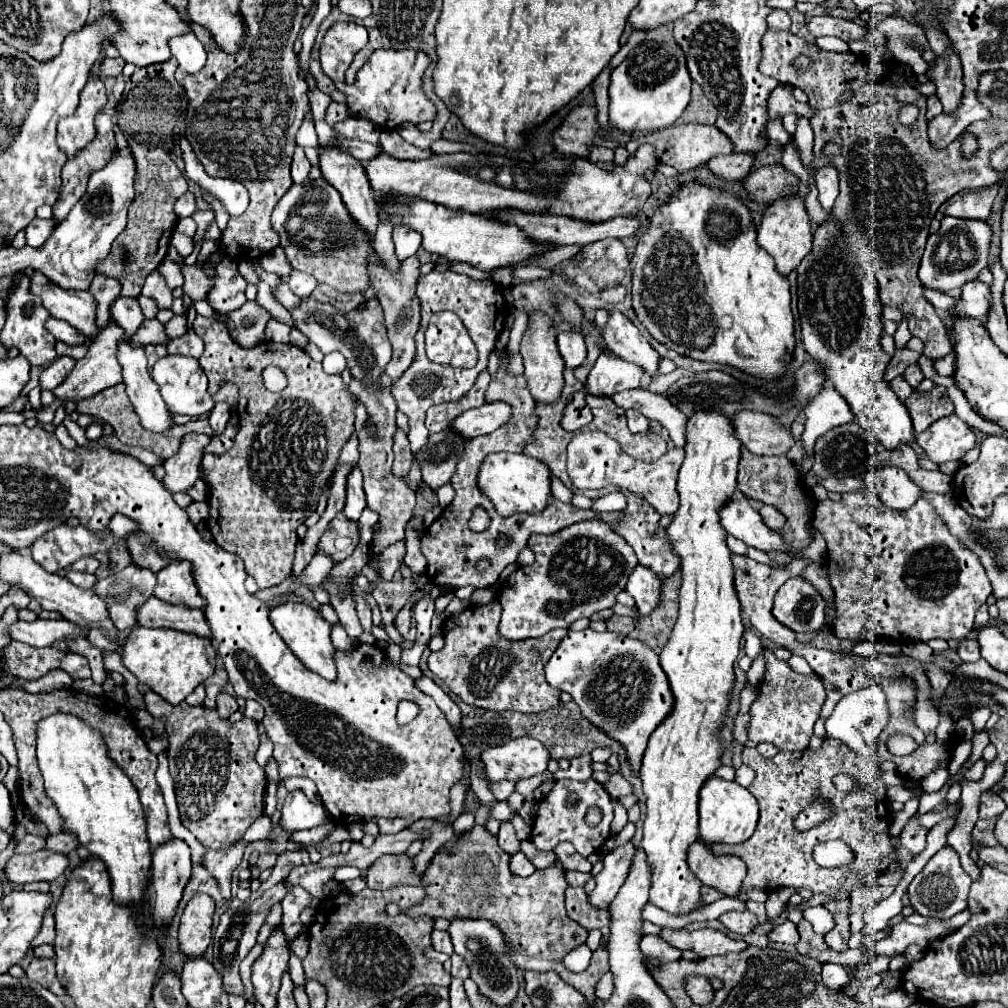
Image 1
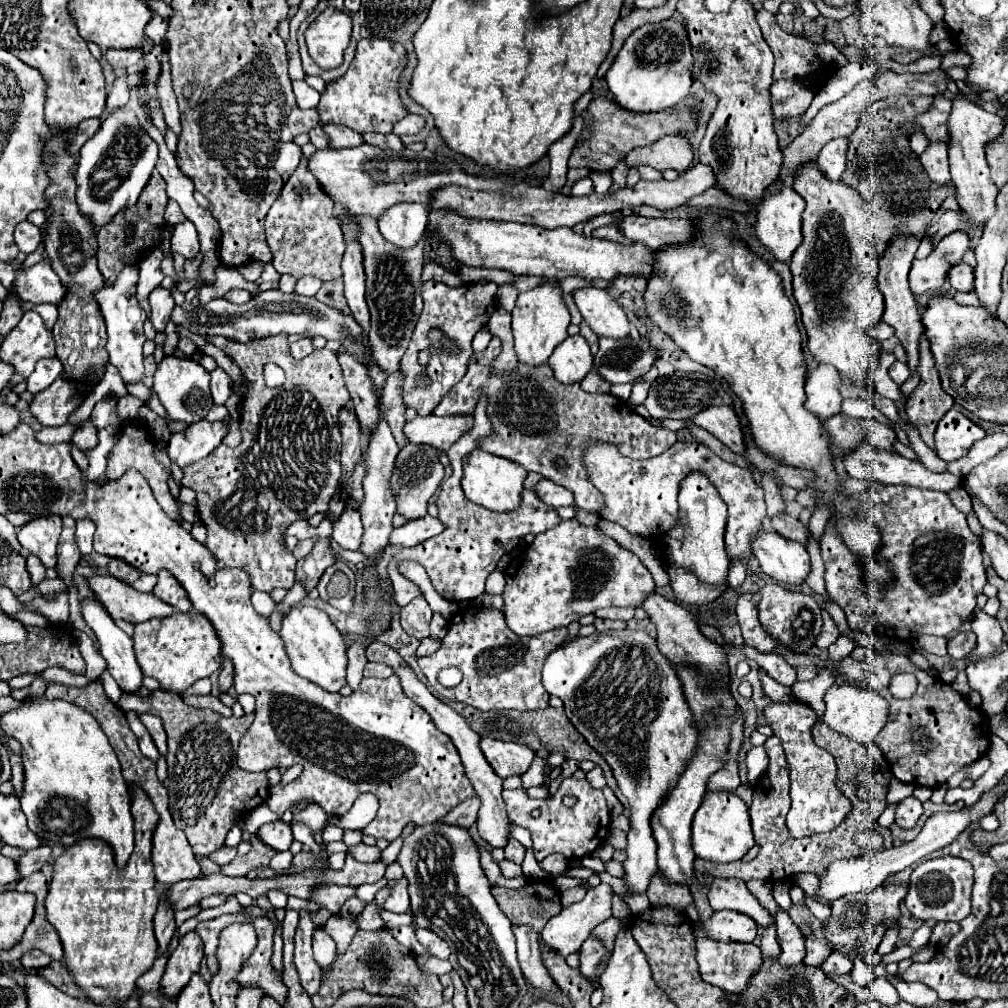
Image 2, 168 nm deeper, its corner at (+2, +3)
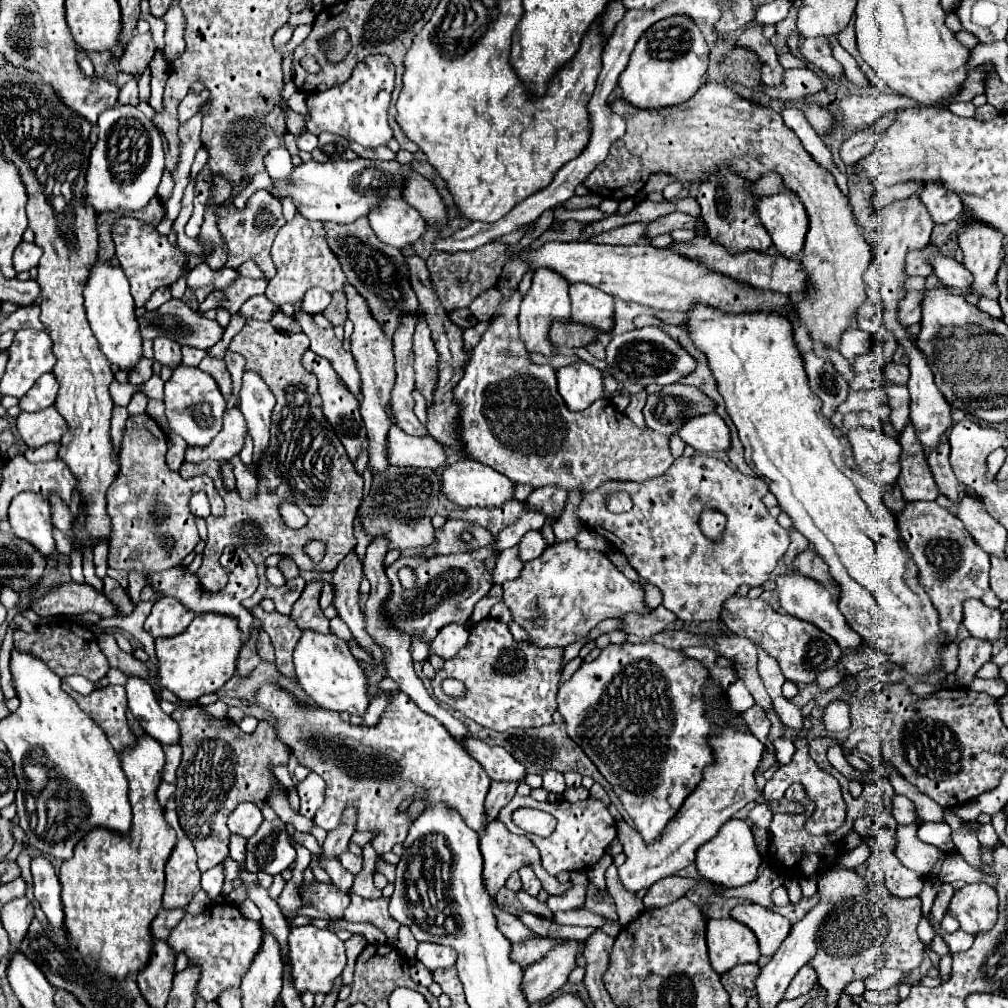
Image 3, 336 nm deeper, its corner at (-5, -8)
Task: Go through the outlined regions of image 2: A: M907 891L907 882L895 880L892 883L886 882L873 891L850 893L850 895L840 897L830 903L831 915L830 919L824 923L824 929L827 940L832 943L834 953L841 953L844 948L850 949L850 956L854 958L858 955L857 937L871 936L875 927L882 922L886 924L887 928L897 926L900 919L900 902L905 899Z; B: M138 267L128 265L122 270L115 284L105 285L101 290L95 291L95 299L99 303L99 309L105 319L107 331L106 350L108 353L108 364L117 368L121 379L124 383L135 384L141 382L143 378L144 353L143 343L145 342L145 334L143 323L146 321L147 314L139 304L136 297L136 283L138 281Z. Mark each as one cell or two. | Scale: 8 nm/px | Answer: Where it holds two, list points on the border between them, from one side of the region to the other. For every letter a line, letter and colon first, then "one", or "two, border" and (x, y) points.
A: one
B: one

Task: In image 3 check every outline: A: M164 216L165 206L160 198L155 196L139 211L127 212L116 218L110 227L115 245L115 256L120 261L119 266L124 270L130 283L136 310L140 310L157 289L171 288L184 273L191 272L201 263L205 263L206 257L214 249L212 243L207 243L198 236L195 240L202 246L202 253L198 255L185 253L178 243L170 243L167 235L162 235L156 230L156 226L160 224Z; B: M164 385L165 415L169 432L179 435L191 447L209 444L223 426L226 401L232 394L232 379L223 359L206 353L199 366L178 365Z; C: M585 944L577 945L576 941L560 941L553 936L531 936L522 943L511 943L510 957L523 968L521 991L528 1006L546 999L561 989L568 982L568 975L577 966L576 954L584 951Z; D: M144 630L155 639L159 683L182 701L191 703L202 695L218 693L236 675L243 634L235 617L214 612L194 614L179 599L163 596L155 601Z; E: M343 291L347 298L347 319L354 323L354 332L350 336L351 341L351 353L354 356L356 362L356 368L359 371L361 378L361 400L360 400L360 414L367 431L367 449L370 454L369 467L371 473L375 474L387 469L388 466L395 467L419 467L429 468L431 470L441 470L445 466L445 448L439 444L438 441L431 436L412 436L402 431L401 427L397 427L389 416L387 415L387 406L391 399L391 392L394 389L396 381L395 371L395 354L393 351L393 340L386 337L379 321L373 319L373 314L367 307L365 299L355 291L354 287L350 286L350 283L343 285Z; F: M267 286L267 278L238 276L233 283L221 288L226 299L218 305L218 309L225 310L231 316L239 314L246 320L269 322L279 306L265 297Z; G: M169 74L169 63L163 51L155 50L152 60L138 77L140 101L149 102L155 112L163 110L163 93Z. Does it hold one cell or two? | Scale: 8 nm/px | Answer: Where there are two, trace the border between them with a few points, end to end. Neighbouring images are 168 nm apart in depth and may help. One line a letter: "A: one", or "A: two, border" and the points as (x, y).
A: two, border (126, 214), (149, 222), (155, 227)
B: two, border (199, 366), (201, 370), (207, 372), (213, 378), (226, 400)
C: two, border (560, 941), (539, 960), (523, 968)
D: two, border (196, 614), (179, 634), (175, 634), (172, 637), (159, 637), (155, 640)
E: two, border (393, 422), (386, 432), (385, 454), (386, 462), (389, 465)
F: two, border (264, 294), (256, 294), (250, 297), (238, 309), (238, 313)
G: two, border (149, 65), (151, 71), (149, 101)

